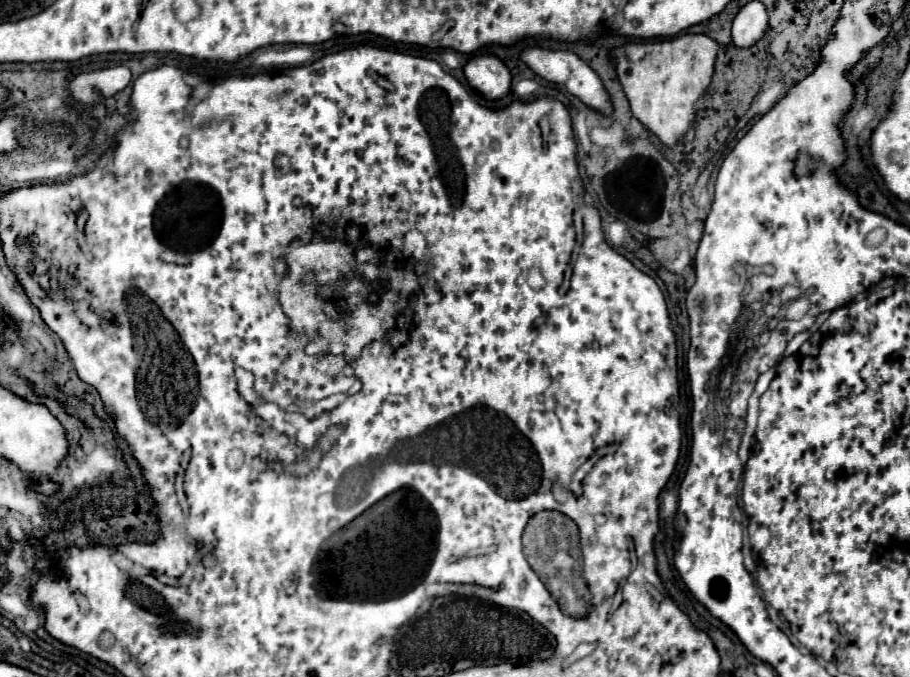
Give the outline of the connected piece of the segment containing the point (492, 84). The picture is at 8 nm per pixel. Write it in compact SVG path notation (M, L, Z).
M477 55L463 67L469 85L481 91L487 99L499 99L509 93L511 73L495 55Z

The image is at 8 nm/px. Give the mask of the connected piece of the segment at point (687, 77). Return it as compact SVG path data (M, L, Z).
M681 35L667 41L625 43L611 51L617 77L633 115L667 147L679 143L695 121L695 101L711 85L719 43L709 35Z

